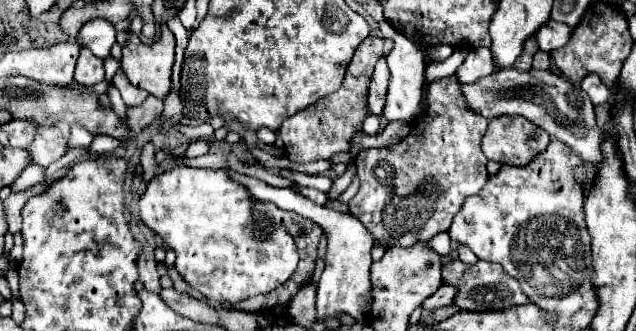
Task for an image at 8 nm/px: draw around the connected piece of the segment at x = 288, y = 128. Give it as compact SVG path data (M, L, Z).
M367 37L357 49L347 65L347 73L343 79L343 85L339 91L331 93L329 97L317 101L315 105L309 105L307 109L295 113L293 117L287 117L279 129L279 137L285 143L285 153L289 161L295 163L307 163L307 161L319 161L329 159L333 153L349 151L349 139L353 133L357 133L363 125L363 119L367 117L367 85L371 79L371 73L375 69L375 63L379 57L387 55L393 49L391 39L377 39Z

